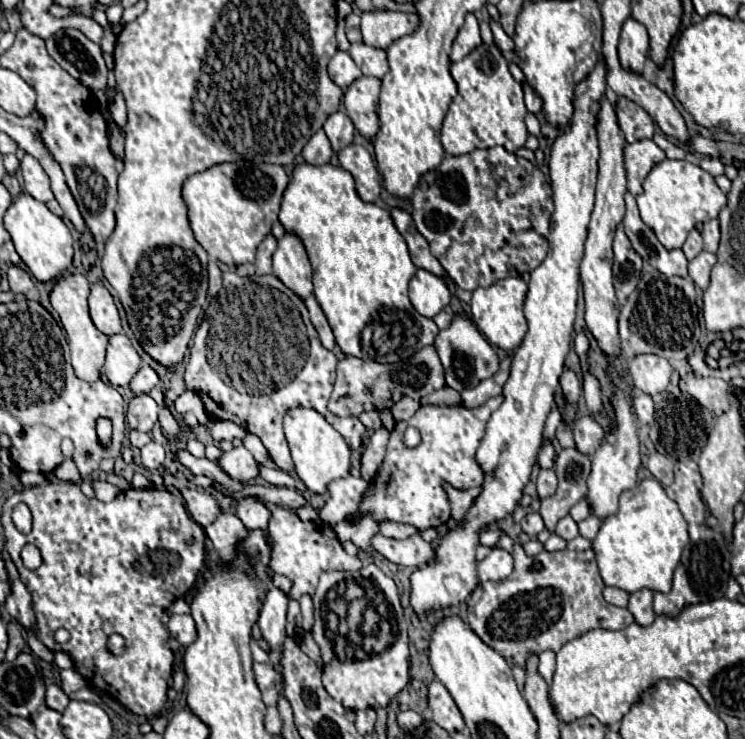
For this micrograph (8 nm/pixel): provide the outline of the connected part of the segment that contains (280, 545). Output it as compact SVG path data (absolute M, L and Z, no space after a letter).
M274 507L270 525L268 525L268 539L272 541L272 571L288 577L292 581L290 597L300 599L302 595L314 595L318 577L324 571L356 571L360 569L360 559L350 557L336 539L336 533L330 531L326 525L304 523L292 509Z

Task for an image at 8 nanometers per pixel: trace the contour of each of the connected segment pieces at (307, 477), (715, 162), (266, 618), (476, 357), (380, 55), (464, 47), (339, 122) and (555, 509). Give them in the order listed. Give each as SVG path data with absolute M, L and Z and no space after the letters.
M300 407L288 411L284 417L284 433L292 451L292 459L296 463L296 473L308 487L308 491L326 495L328 485L334 479L350 475L350 447L346 445L344 437L314 409Z
M704 157L702 159L702 163L700 163L700 167L704 169L704 171L708 171L710 175L722 175L724 173L724 163L720 161L720 159L712 159L712 157Z
M272 587L264 595L264 605L260 607L260 619L258 625L262 629L262 637L270 643L270 663L280 671L280 647L286 637L286 607L288 607L288 595Z
M456 315L452 325L446 331L440 331L436 337L436 349L442 359L444 371L446 371L446 385L452 387L454 391L464 391L470 387L476 387L480 381L488 379L498 371L498 355L486 341L486 337L474 327L472 321L466 317Z
M354 43L350 47L350 57L354 63L360 67L360 71L368 77L378 77L382 79L388 73L388 61L386 61L386 51L368 47L364 43Z
M474 13L466 15L466 21L462 25L462 29L458 31L454 45L452 45L452 53L450 53L450 61L460 61L464 59L474 47L478 47L482 43L480 39L480 29L478 29L478 21L474 17Z
M336 111L336 113L332 113L332 115L326 119L326 123L324 123L324 133L326 133L328 139L330 139L332 149L334 149L334 151L340 151L340 149L344 149L346 145L352 143L354 125L352 125L352 121L350 121L344 113Z
M576 447L562 449L554 459L554 469L558 475L558 491L542 499L540 515L544 519L544 525L554 531L556 523L568 515L570 507L576 505L586 489L586 479L590 473L590 457L586 453L580 453Z

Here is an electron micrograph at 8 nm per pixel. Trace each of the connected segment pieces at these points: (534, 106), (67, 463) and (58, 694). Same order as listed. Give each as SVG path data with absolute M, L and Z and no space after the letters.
M524 83L524 101L526 101L526 109L528 109L530 113L534 113L534 115L540 113L540 109L542 109L542 101L534 95L534 91L530 89L528 83Z
M66 458L62 464L60 464L54 470L55 476L65 482L77 483L81 480L80 473L70 458Z
M48 685L46 687L46 705L50 707L50 709L56 709L58 713L62 713L64 709L66 709L66 705L68 705L68 695L58 687L58 685Z

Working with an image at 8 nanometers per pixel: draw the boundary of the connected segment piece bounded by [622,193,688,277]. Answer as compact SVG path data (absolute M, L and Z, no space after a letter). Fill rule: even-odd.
M626 193L626 215L622 219L622 225L624 225L624 233L630 239L632 247L646 263L650 263L654 269L658 269L660 273L668 277L688 275L686 271L688 261L682 249L664 249L664 245L660 245L656 235L650 233L648 225L644 225L644 221L640 219L636 199L632 193Z

